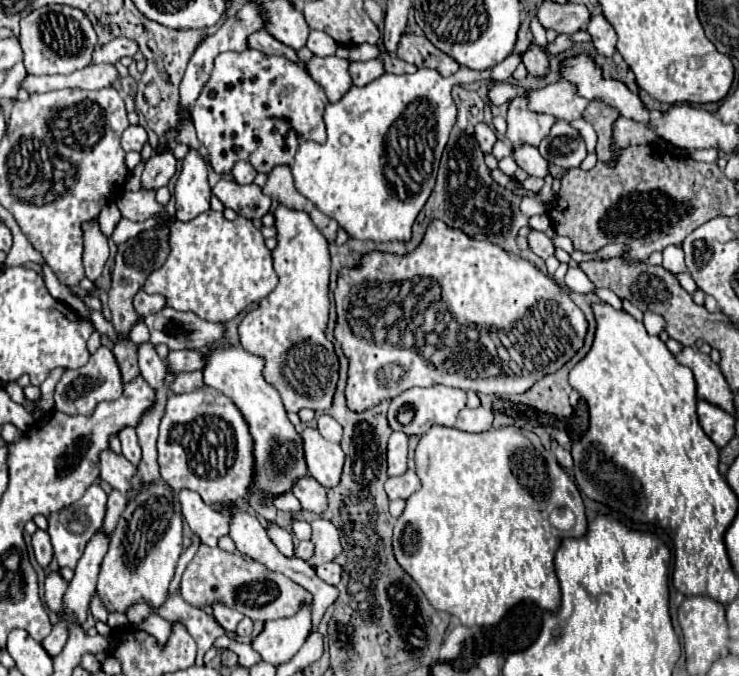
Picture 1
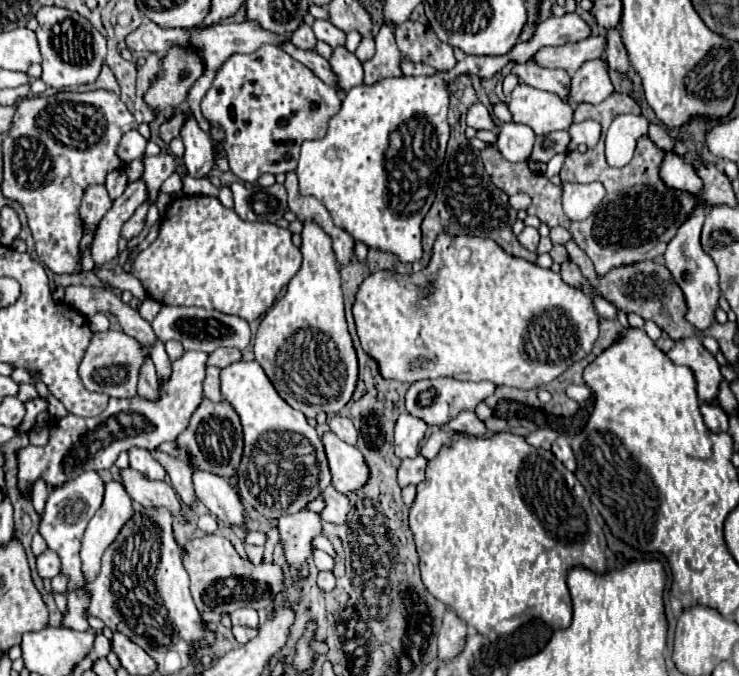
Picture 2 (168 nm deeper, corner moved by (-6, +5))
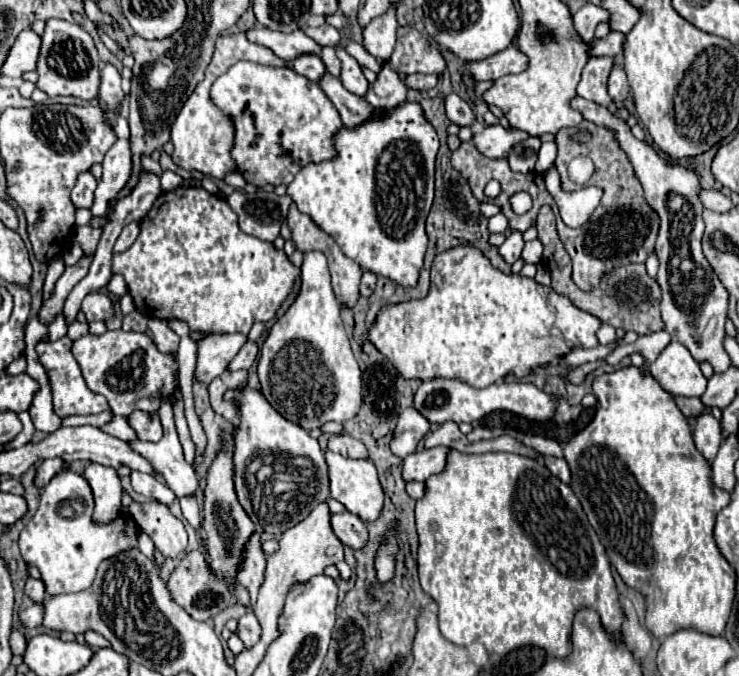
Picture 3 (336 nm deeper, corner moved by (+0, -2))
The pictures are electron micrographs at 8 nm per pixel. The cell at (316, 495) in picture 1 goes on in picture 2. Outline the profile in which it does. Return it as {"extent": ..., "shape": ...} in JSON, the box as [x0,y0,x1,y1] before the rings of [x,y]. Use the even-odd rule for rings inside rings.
{"extent":[320,486,352,524],"shape":[[[328,486],[322,492],[322,498],[326,500],[326,508],[320,514],[322,520],[332,522],[332,524],[346,524],[348,514],[350,514],[350,508],[352,508],[350,502],[348,502],[348,498],[344,494],[340,494],[334,486]]]}

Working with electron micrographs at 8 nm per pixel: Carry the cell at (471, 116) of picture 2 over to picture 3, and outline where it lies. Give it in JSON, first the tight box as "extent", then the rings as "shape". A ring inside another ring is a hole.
{"extent":[446,93,476,127],"shape":[[[450,93],[446,97],[446,115],[452,123],[458,123],[458,127],[472,127],[476,125],[476,117],[472,107],[460,99],[456,93]]]}

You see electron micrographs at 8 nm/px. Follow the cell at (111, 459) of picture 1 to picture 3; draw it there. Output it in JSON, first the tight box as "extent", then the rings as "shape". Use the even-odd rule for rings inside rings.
{"extent":[126,501,188,557],"shape":[[[134,501],[128,505],[126,515],[130,515],[134,523],[150,535],[150,539],[164,557],[178,557],[180,553],[186,551],[188,535],[184,523],[178,517],[174,517],[164,503]]]}

